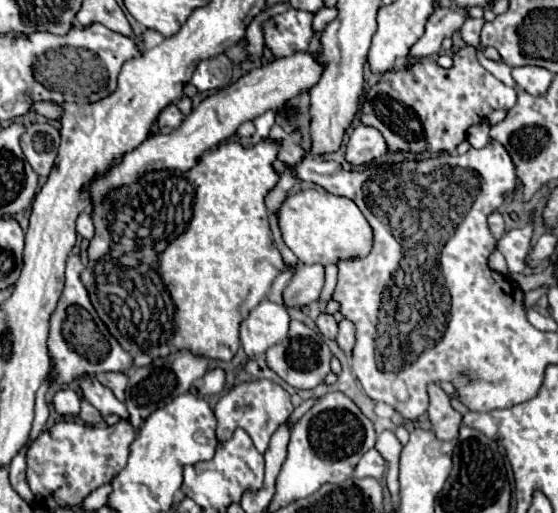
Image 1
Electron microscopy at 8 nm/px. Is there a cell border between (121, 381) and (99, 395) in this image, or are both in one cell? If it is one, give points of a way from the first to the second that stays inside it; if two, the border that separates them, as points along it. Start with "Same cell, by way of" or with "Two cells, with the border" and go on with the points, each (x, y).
Two cells, with the border (94, 375), (94, 377), (98, 380), (98, 383), (101, 383), (103, 384), (103, 386), (109, 388), (109, 390), (113, 392), (117, 400), (124, 401)

